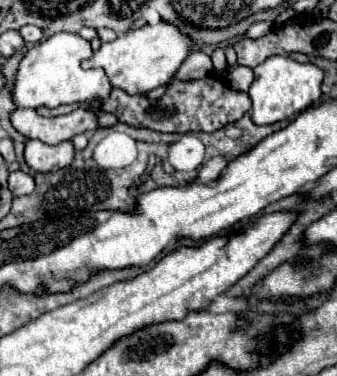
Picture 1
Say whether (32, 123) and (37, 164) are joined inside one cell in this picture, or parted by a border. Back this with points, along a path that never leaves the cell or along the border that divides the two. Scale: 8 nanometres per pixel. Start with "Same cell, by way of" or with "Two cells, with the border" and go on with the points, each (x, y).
Two cells, with the border (28, 139), (42, 140), (44, 143), (50, 145), (57, 145), (66, 141), (71, 141)

